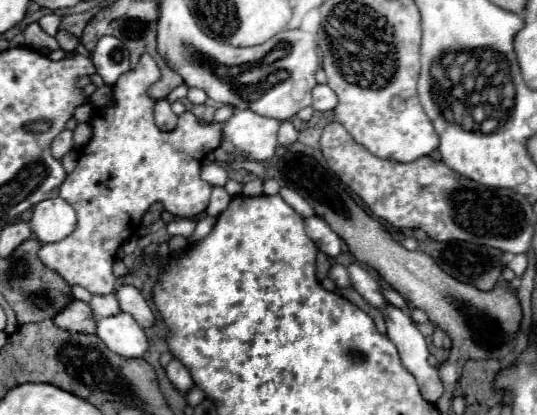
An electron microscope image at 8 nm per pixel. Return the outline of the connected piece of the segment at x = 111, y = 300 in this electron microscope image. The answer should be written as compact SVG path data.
M114 293L110 295L94 295L90 301L90 307L96 317L112 317L120 313L120 305Z

